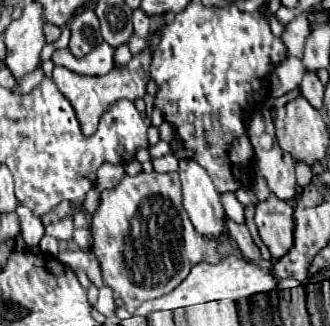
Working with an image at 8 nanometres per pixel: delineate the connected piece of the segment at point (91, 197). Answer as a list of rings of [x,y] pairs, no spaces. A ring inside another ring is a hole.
[[[93,188],[86,194],[86,198],[83,204],[84,210],[92,215],[99,206],[100,192]]]

